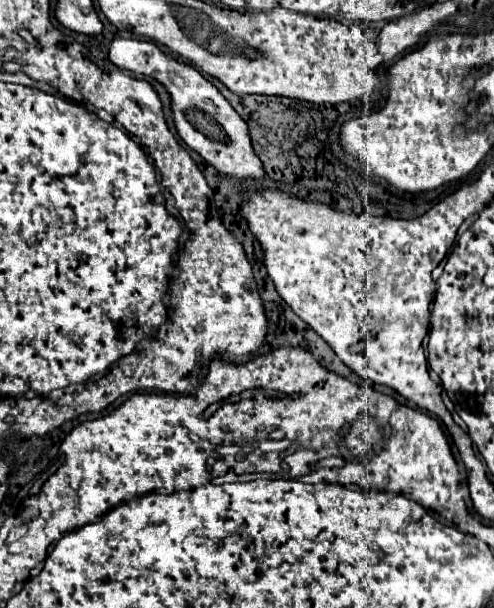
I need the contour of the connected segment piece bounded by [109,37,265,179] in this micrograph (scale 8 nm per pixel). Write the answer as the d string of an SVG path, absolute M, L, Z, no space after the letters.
M115 37L109 43L109 61L119 69L153 77L169 91L171 113L173 113L173 121L179 137L193 151L197 151L209 165L213 165L221 173L227 173L239 179L265 177L263 165L251 147L247 123L227 103L227 99L219 93L219 89L211 81L207 81L195 67L163 53L153 41L123 39L123 37Z

